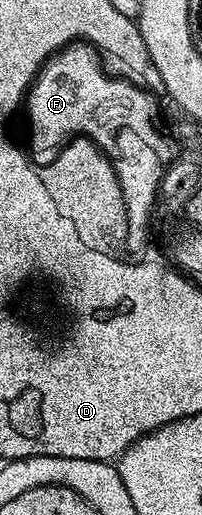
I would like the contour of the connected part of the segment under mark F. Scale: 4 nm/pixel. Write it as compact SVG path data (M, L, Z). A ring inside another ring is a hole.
M71 42L59 48L34 78L28 94L28 122L30 123L30 159L35 165L51 164L63 148L75 138L92 141L100 151L108 148L112 134L122 132L122 126L136 126L144 140L160 134L164 144L172 144L171 137L158 123L158 108L149 91L117 75L109 76L102 69L103 57L89 42Z

